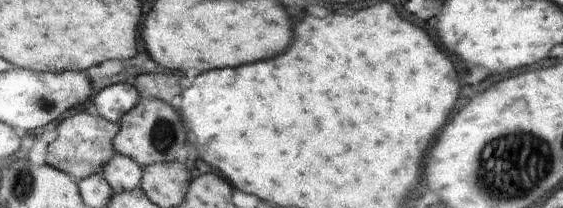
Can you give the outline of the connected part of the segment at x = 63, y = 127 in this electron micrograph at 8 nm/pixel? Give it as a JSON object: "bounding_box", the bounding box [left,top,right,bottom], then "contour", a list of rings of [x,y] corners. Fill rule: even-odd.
{"bounding_box":[46,112,120,180],"contour":[[[88,112],[73,114],[58,125],[58,137],[48,146],[46,163],[77,180],[87,179],[91,174],[101,174],[103,166],[116,152],[113,138],[117,136],[119,128],[120,123],[105,120],[99,115],[91,115]]]}

